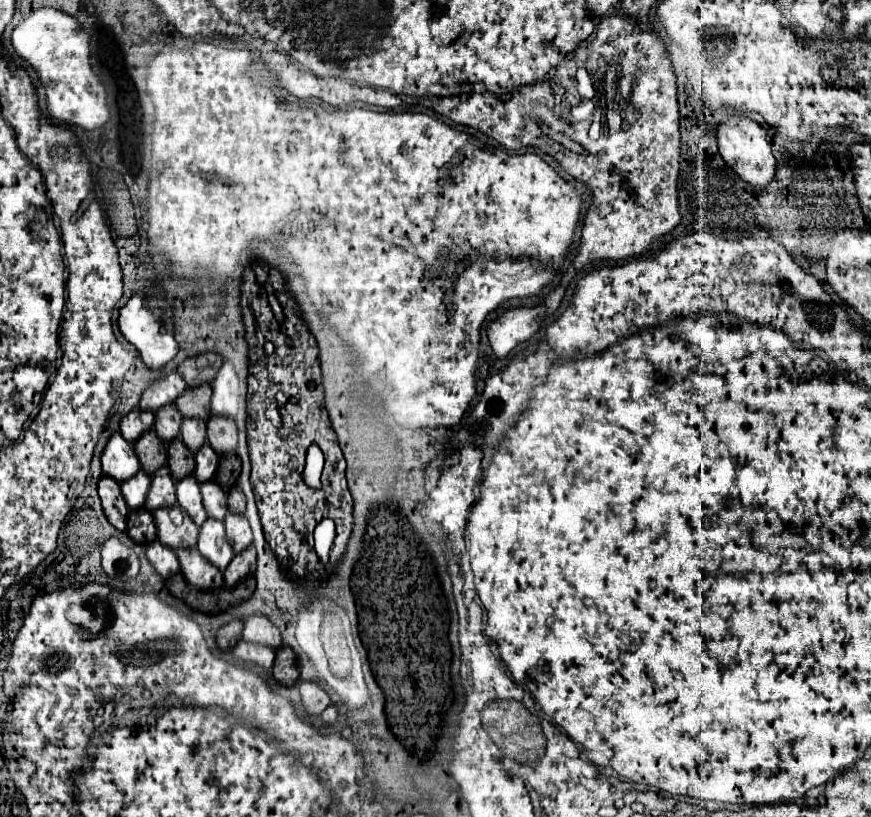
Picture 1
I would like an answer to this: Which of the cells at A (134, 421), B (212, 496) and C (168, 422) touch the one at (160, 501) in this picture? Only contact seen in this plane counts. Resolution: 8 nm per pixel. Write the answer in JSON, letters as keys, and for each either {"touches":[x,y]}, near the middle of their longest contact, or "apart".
{"A":"apart","B":"apart","C":"apart"}

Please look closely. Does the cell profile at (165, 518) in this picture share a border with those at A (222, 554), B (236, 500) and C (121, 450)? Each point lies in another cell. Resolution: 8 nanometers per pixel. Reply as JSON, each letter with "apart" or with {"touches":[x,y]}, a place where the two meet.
{"A":{"touches":[197,536]},"B":"apart","C":"apart"}

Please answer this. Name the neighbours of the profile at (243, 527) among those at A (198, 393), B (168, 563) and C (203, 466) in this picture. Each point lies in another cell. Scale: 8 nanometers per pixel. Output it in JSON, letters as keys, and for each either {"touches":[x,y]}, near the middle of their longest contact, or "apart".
{"A":"apart","B":"apart","C":"apart"}

